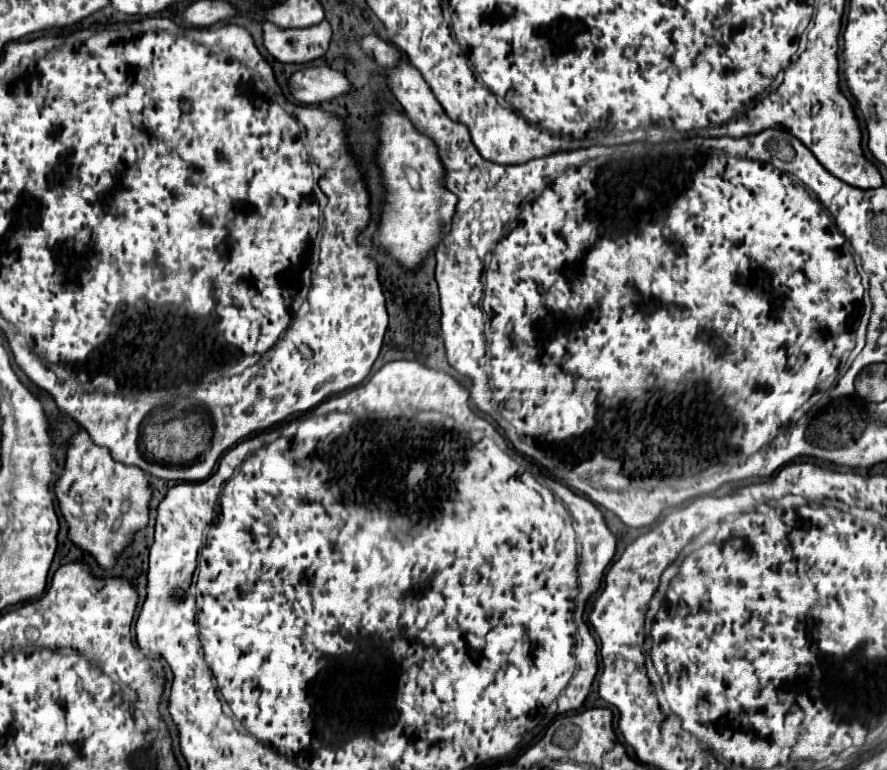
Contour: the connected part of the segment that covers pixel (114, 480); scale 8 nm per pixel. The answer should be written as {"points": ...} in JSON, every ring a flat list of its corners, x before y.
{"points":[[82,427,70,437,66,459,54,493,60,513,68,523,68,539,108,571,118,563,120,553,132,543,134,535,148,525,148,505,152,499,150,475,114,461,112,453,96,445]]}

